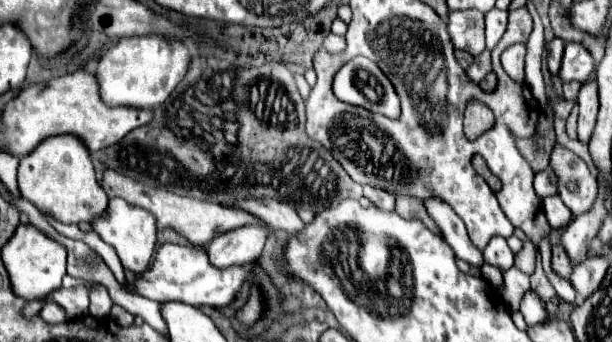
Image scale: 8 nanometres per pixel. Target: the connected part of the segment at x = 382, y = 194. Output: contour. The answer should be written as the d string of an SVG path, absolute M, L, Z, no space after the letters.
M366 185L366 187L364 187L364 197L368 197L376 207L380 207L380 209L384 209L384 211L394 211L394 195L390 195L390 193L384 191L384 189Z

